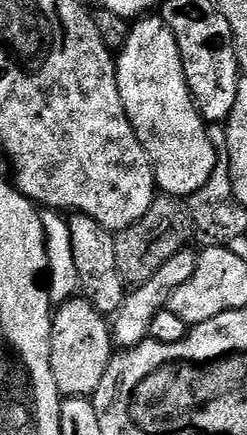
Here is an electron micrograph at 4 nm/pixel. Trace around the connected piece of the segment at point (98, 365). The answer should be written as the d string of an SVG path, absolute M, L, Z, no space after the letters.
M73 296L67 302L59 303L52 315L52 335L50 336L50 368L54 372L54 384L58 384L64 398L86 398L95 394L106 368L112 362L114 343L109 319L99 314L82 296Z

